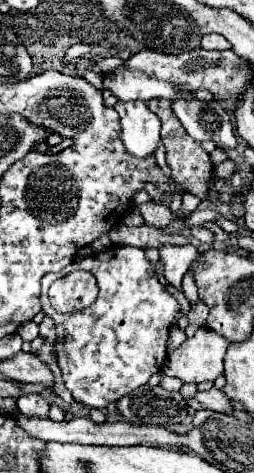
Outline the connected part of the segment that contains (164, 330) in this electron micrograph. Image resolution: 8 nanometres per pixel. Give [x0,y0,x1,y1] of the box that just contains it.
[42,246,180,410]

